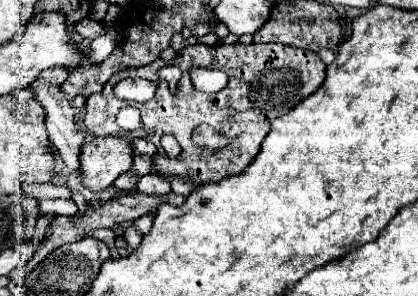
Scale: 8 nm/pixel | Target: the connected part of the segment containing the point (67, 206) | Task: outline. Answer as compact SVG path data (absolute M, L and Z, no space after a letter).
M59 198L59 200L43 200L41 202L41 212L43 214L49 214L49 212L55 212L55 216L57 214L61 214L61 216L73 216L75 212L77 212L77 206L75 206L75 202L73 200L69 200L69 198Z

